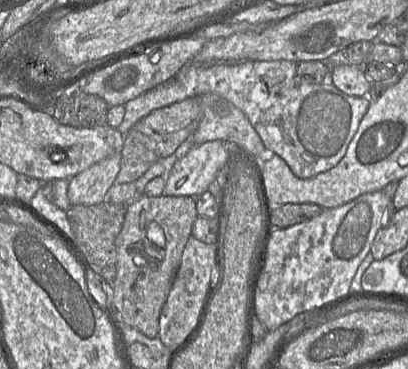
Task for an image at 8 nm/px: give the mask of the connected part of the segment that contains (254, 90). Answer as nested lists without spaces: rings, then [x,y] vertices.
[[[288,60],[241,61],[210,65],[186,64],[170,80],[124,103],[124,118],[116,129],[125,135],[138,121],[156,109],[189,98],[201,97],[204,94],[216,94],[244,113],[267,150],[281,157],[297,177],[309,179],[330,170],[344,157],[362,118],[368,111],[370,98],[347,95],[335,87],[330,80],[323,83],[300,83],[300,80],[296,79],[295,82],[295,74],[296,63]]]

